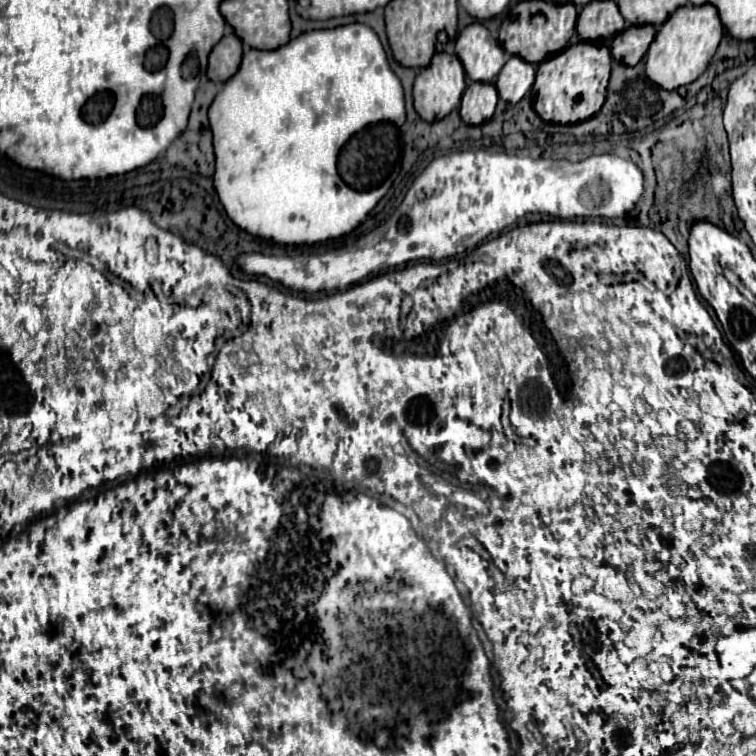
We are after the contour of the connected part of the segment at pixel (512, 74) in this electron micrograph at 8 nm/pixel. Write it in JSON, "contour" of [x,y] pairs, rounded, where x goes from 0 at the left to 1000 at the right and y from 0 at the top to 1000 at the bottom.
{"contour":[[[679,73],[657,99],[655,115],[665,134],[684,136],[692,131],[692,126],[702,118],[705,110],[708,110],[708,89],[692,81],[689,75]]]}

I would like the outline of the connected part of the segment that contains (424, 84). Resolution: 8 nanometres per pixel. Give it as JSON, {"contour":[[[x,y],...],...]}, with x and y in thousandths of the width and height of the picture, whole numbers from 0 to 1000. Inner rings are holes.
{"contour":[[[589,67],[575,70],[570,83],[562,91],[557,91],[557,97],[549,104],[549,112],[546,112],[549,147],[557,152],[557,157],[562,157],[567,163],[581,160],[607,139],[615,115],[618,115],[615,94],[612,94],[612,86],[610,86],[607,75],[599,73],[599,70],[589,70]]]}

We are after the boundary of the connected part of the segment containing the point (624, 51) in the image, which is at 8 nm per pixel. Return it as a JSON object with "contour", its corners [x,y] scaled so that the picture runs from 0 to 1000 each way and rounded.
{"contour":[[[848,33],[848,36],[829,36],[821,41],[808,60],[808,73],[824,83],[824,86],[843,86],[851,73],[856,70],[861,54],[866,52],[866,36],[864,33]]]}

